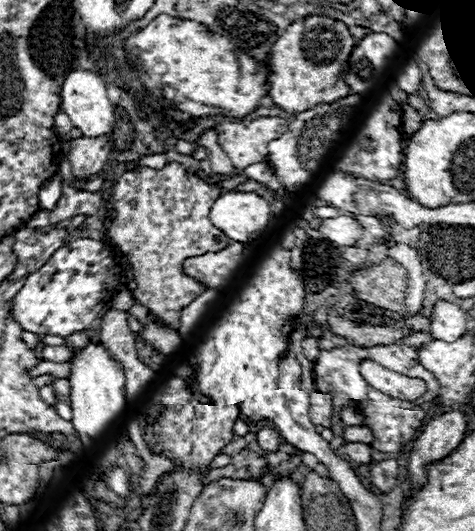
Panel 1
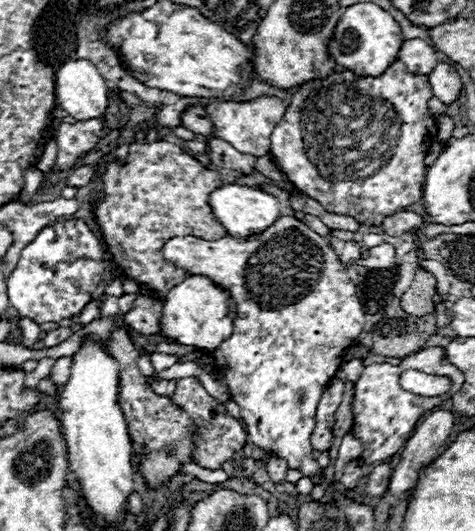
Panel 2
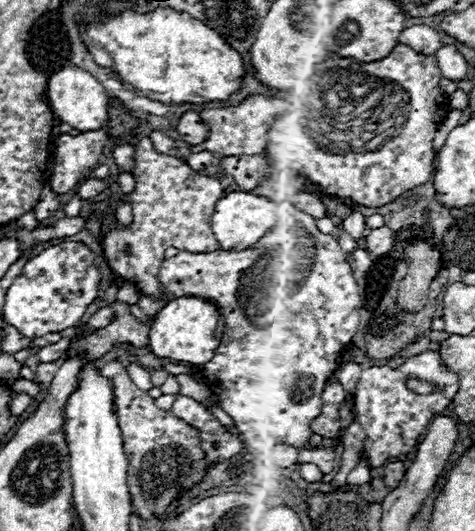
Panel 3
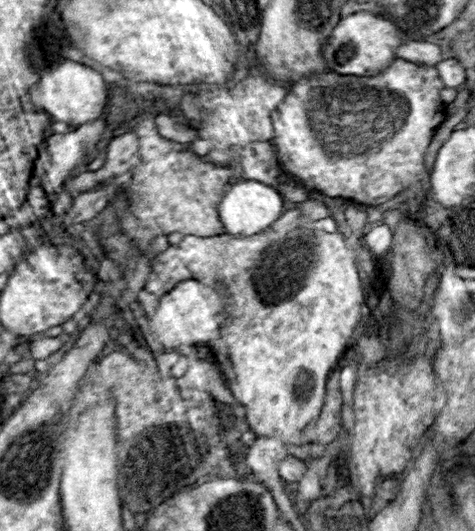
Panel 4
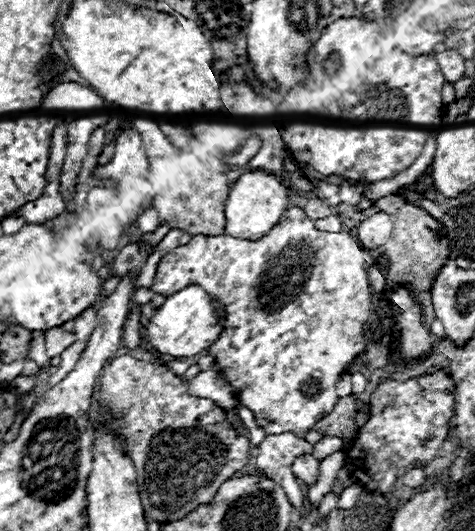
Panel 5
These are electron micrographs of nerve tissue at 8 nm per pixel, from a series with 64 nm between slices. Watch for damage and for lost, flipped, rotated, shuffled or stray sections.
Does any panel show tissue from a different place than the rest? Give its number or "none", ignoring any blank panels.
none

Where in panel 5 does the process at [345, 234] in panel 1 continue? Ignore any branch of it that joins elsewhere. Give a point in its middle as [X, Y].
[374, 234]

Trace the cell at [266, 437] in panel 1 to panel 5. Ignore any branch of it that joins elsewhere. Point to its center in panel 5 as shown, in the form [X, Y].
[305, 468]

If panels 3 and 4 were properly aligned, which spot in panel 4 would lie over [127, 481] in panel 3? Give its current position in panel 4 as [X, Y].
[120, 468]

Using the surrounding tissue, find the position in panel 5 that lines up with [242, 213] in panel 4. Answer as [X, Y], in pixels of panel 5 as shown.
[247, 207]

